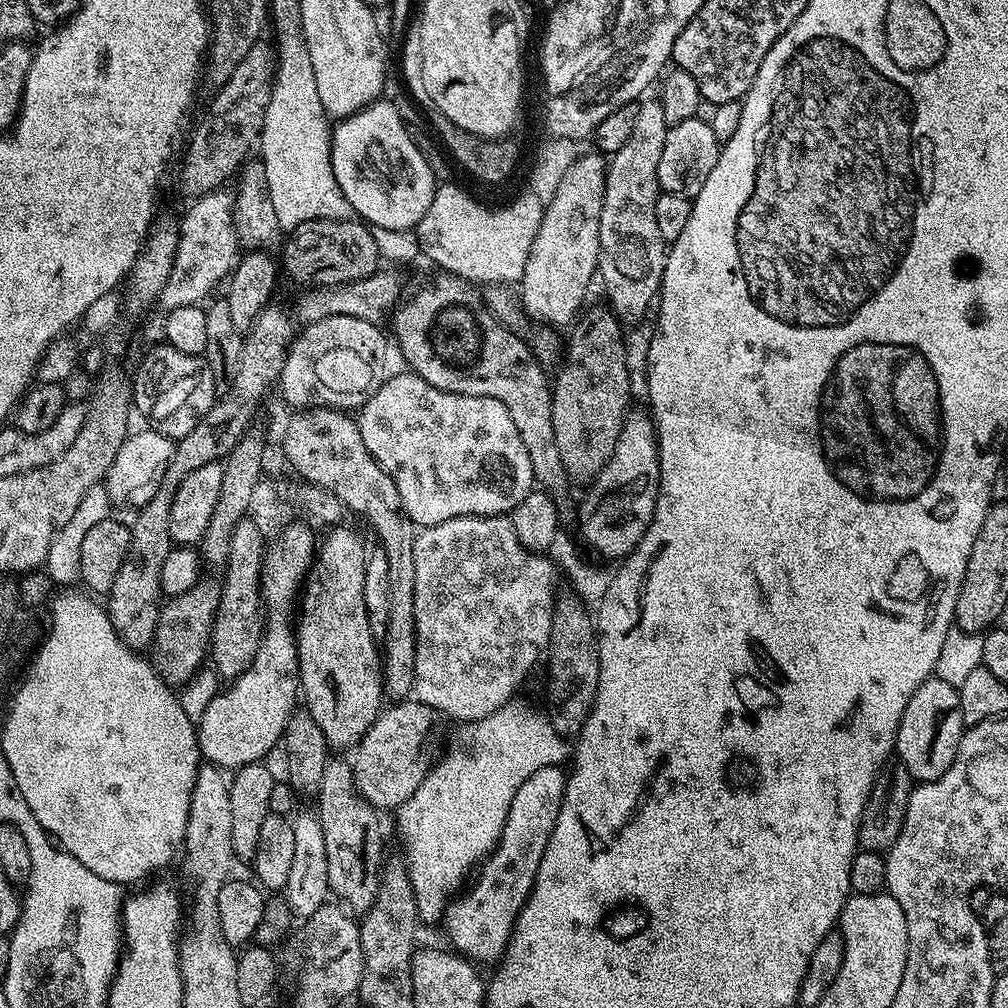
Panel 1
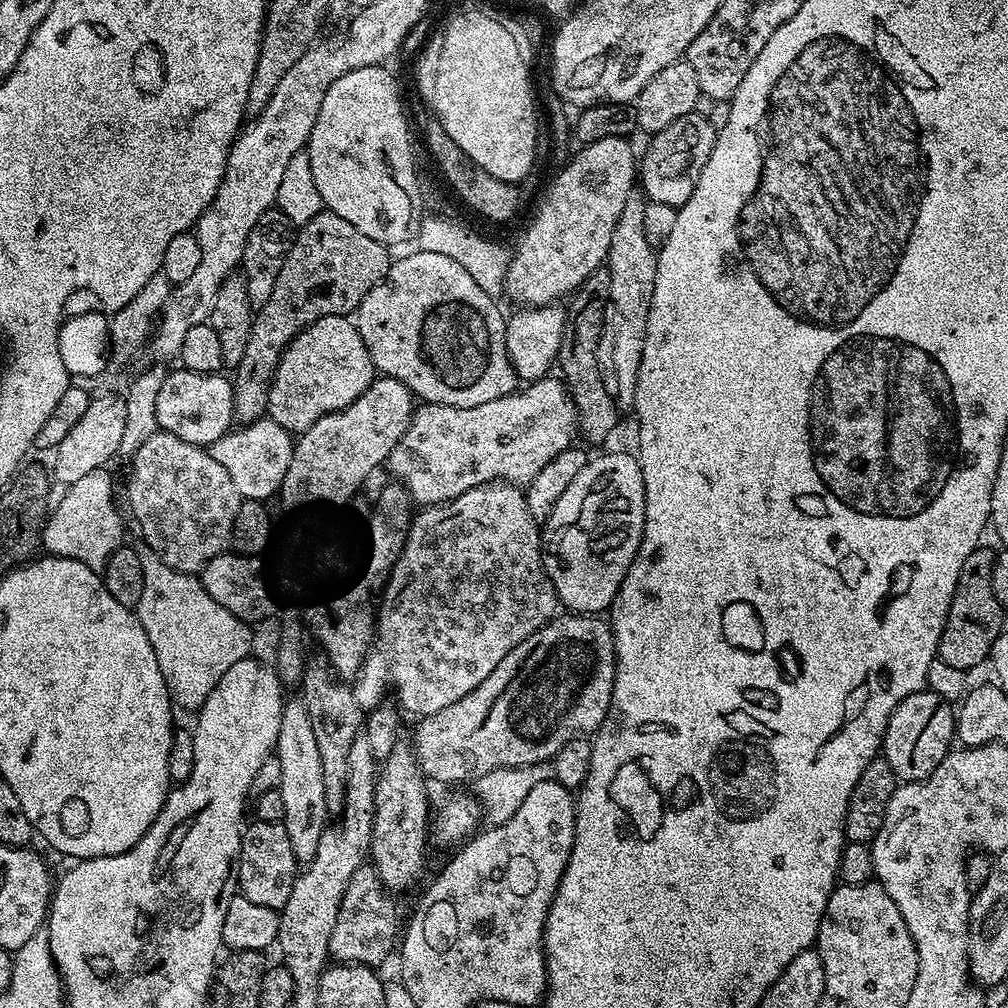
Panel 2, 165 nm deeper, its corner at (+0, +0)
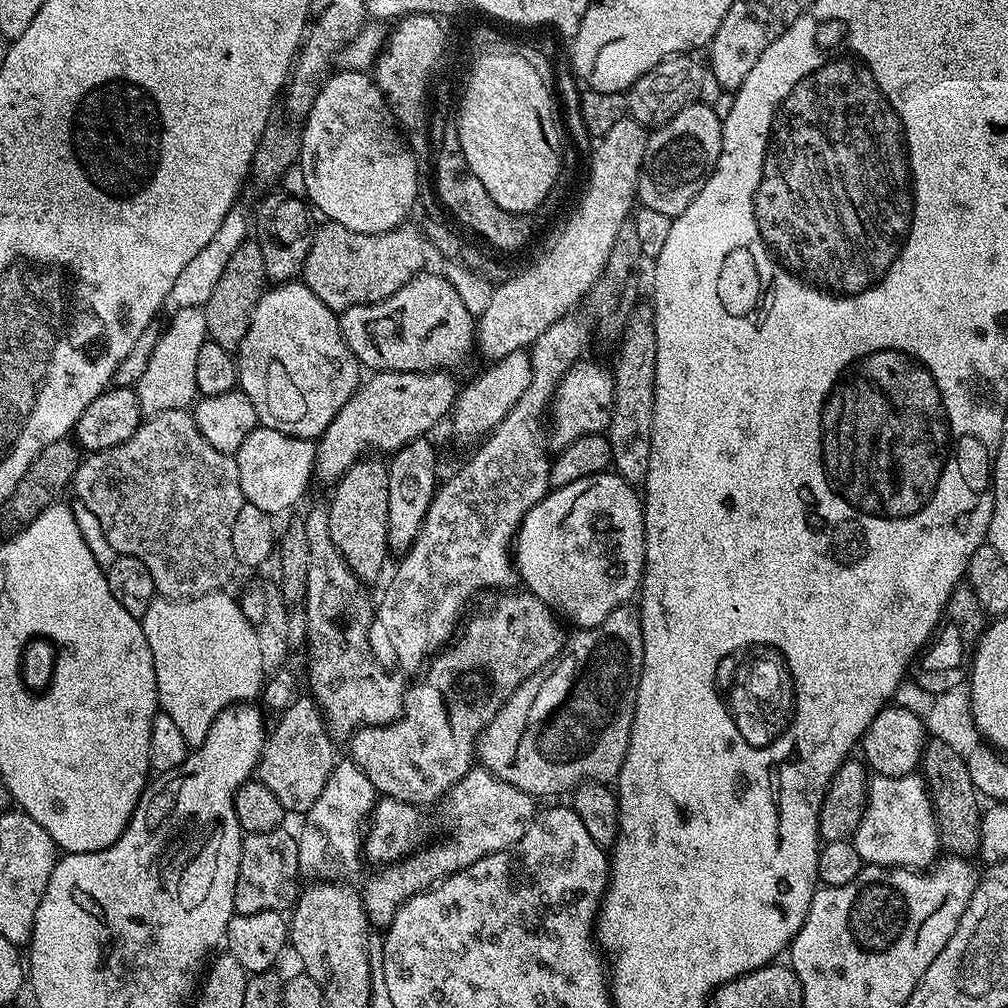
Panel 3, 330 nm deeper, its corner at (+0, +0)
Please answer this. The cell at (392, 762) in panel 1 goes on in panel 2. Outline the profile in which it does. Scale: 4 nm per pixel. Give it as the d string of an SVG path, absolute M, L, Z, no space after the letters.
M560 614L544 628L539 628L530 640L522 642L466 698L454 702L454 706L446 706L446 710L438 710L438 714L425 716L419 721L416 728L416 760L420 763L420 768L432 780L437 780L440 784L460 784L463 780L475 782L480 777L490 774L499 768L521 768L531 764L546 764L555 758L562 746L566 746L570 741L583 737L585 734L595 734L608 716L608 711L612 705L612 695L614 694L614 680L616 678L616 643L612 633L611 623L607 619L596 614Z

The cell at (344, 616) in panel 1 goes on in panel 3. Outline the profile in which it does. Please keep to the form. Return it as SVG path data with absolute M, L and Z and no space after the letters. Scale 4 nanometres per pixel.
M361 458L356 461L350 470L346 470L336 481L331 489L332 501L326 504L328 509L328 521L330 522L330 538L334 538L334 546L346 558L350 570L363 580L365 585L372 586L372 583L380 576L384 563L390 559L388 550L388 515L390 514L390 478L388 477L388 466L380 458Z

